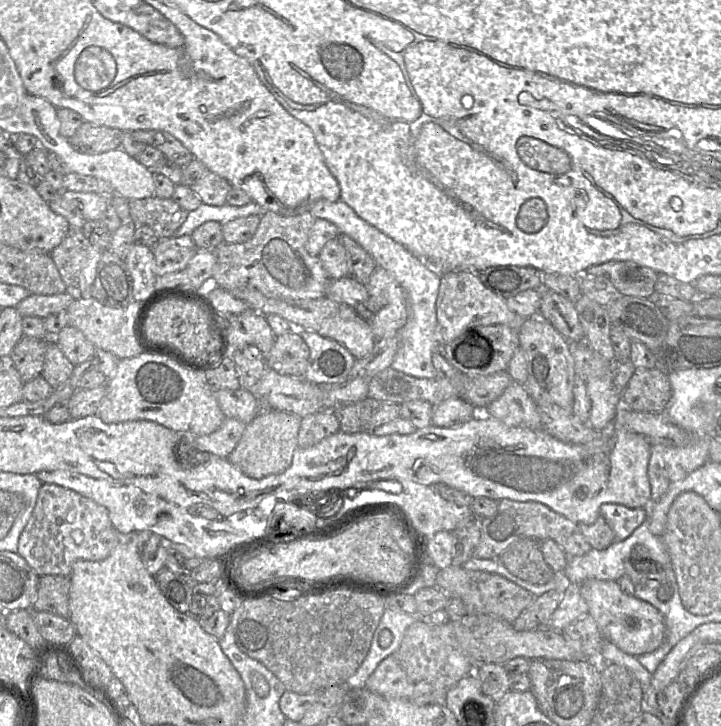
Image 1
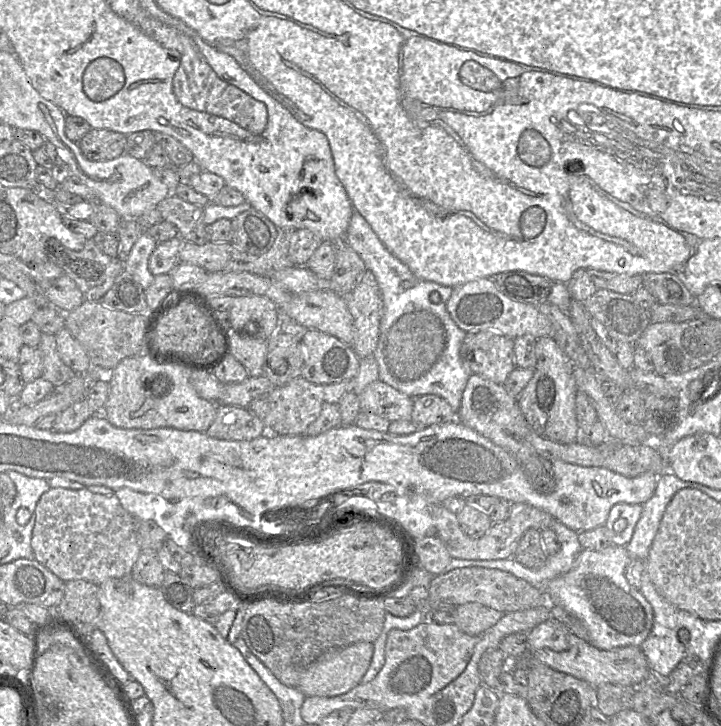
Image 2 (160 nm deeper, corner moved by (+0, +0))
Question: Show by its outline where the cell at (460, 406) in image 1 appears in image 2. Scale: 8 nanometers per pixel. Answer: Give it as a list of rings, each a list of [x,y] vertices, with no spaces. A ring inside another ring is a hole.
[[[426,394],[414,398],[412,421],[419,427],[445,424],[457,420],[457,412],[442,397]]]

